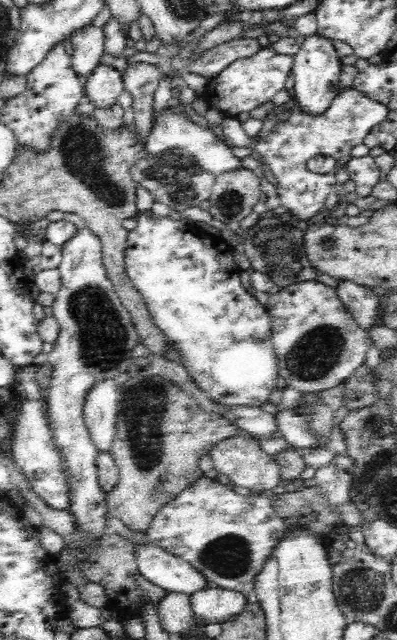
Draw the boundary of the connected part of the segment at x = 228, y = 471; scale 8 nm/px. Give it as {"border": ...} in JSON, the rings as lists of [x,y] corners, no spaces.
{"border":[[[232,437],[222,443],[218,443],[210,455],[216,472],[225,474],[230,478],[231,485],[238,487],[244,492],[262,492],[263,490],[273,490],[282,481],[282,475],[272,455],[265,453],[259,445],[259,441],[249,441],[242,437]]]}

